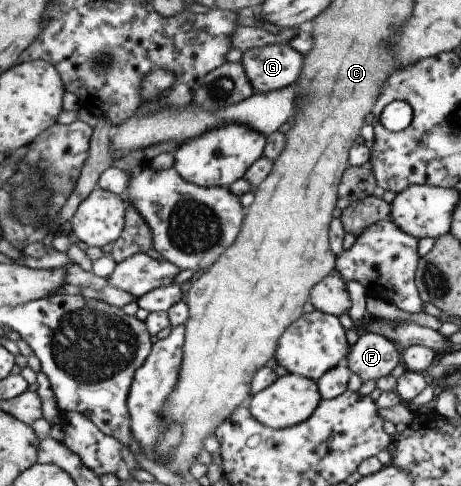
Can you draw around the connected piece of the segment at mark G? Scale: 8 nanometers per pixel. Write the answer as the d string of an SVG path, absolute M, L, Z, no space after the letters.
M271 44L244 51L240 64L251 89L263 94L293 85L303 56L289 44Z

